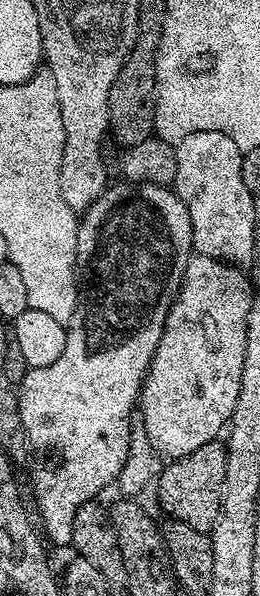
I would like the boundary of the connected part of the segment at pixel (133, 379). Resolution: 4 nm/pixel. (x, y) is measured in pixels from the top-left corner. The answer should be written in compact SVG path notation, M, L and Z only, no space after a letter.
M128 181L118 182L116 185L106 186L105 192L99 196L97 200L80 216L79 222L77 224L77 269L76 272L79 276L79 287L82 292L85 291L89 294L89 300L78 302L77 308L73 316L69 318L67 324L67 330L65 332L65 344L63 345L63 353L59 353L59 361L55 361L51 365L46 367L35 367L30 369L26 376L23 377L21 383L19 384L19 394L17 400L19 401L19 409L21 410L21 416L23 417L23 429L25 430L25 442L27 444L28 450L31 452L31 463L33 459L33 495L37 498L37 507L41 510L41 519L45 522L44 534L47 536L49 534L48 542L50 544L59 543L63 547L69 547L73 542L73 522L75 521L75 513L79 513L79 509L84 503L96 500L98 498L97 494L100 493L104 487L113 487L114 484L118 482L118 475L123 469L124 461L127 459L128 453L128 439L129 439L129 423L132 421L132 417L135 412L135 408L139 403L139 396L141 394L141 387L145 383L145 375L149 371L149 366L151 361L155 357L155 349L159 345L159 337L163 337L163 325L167 321L167 313L169 312L169 307L175 301L175 297L179 293L181 288L181 282L185 276L185 270L189 264L189 257L193 251L193 230L191 229L191 213L187 213L187 205L177 196L176 190L172 186L160 187L159 185L151 185L150 183L131 183Z

